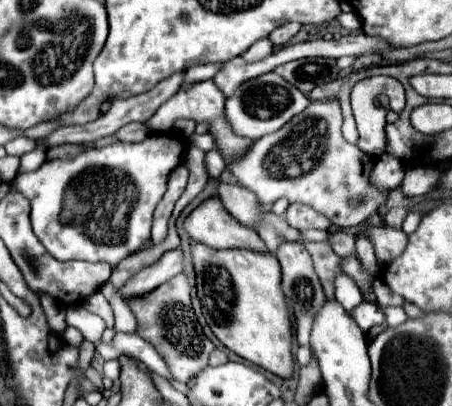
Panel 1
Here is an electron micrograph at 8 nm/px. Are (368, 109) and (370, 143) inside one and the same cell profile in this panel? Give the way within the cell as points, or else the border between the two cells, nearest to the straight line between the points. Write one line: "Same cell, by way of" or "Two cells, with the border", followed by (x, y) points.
Same cell, by way of (368, 127)

